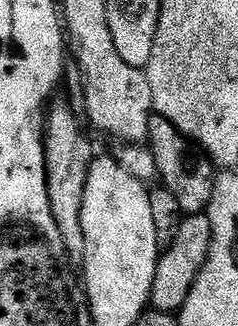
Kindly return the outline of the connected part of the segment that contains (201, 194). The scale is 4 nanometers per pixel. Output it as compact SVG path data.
M150 115L150 136L148 149L155 156L158 178L161 185L175 196L183 215L206 214L214 195L216 163L210 159L205 150L199 148L191 139L185 138L164 116Z

